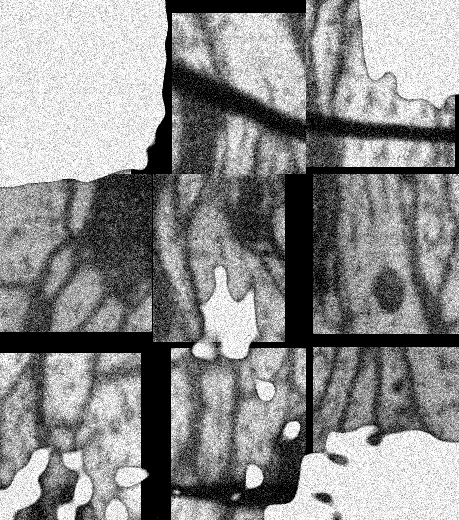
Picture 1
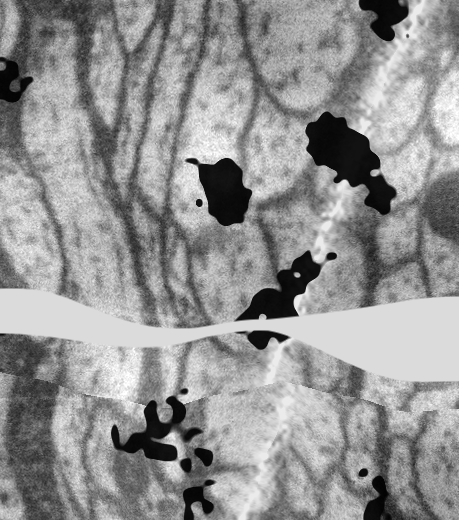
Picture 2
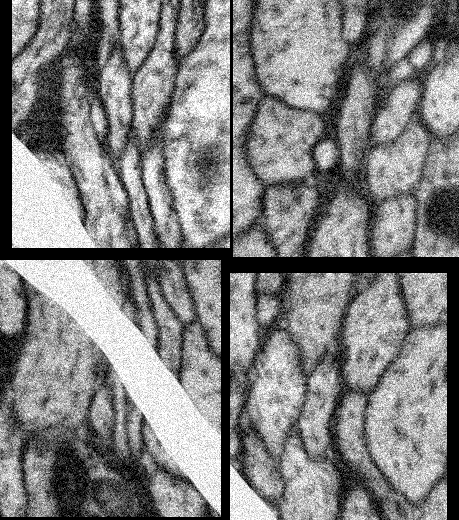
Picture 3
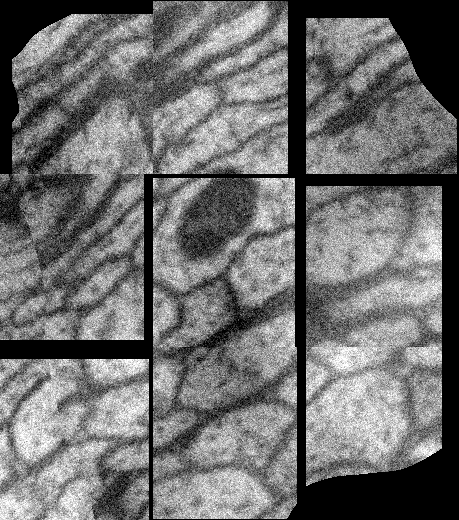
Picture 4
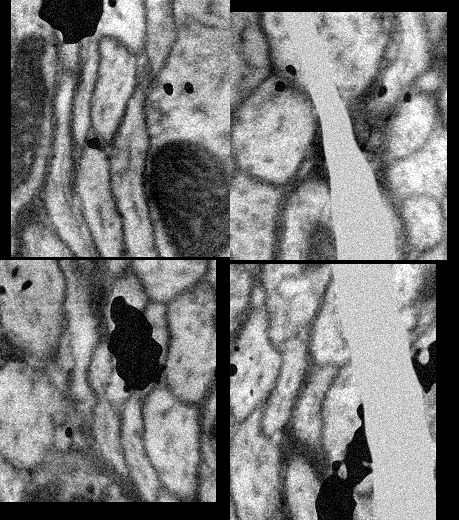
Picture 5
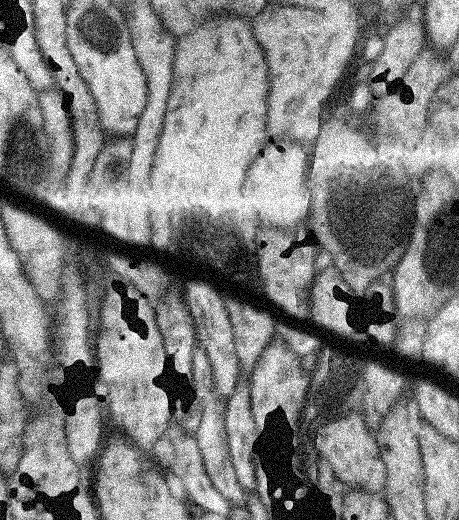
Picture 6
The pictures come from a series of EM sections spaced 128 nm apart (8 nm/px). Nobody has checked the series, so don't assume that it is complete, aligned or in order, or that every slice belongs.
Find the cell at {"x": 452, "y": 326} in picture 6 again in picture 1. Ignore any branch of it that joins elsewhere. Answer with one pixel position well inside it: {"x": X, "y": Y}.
{"x": 118, "y": 461}

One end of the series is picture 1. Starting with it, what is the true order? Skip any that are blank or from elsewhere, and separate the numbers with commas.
1, 2, 3, 4, 5, 6

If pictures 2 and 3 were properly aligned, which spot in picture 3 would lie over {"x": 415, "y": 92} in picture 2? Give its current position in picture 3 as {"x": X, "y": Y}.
{"x": 402, "y": 105}

